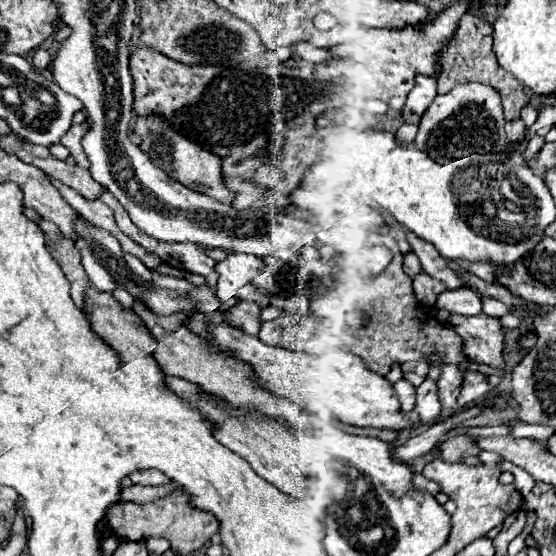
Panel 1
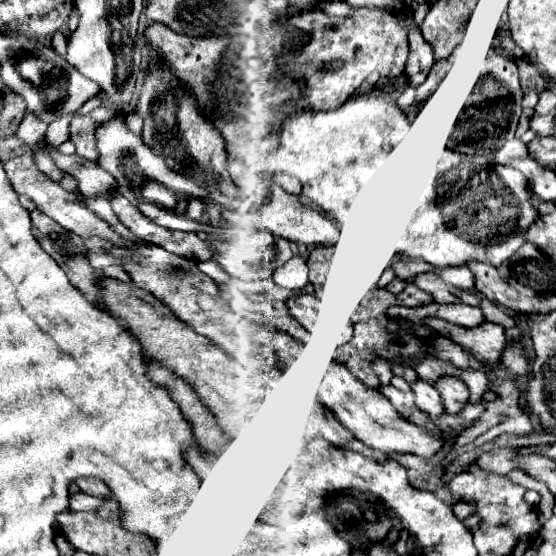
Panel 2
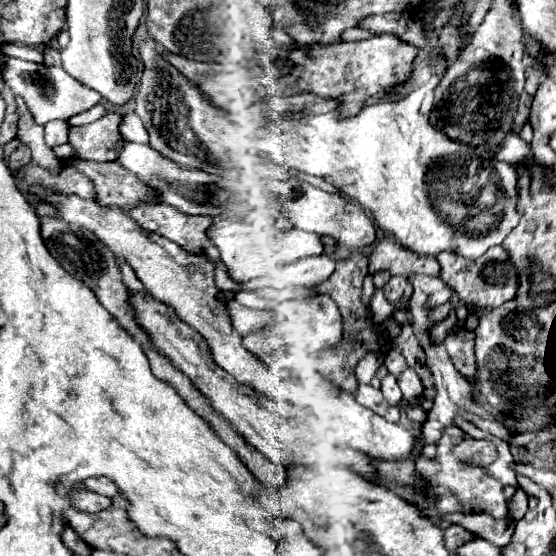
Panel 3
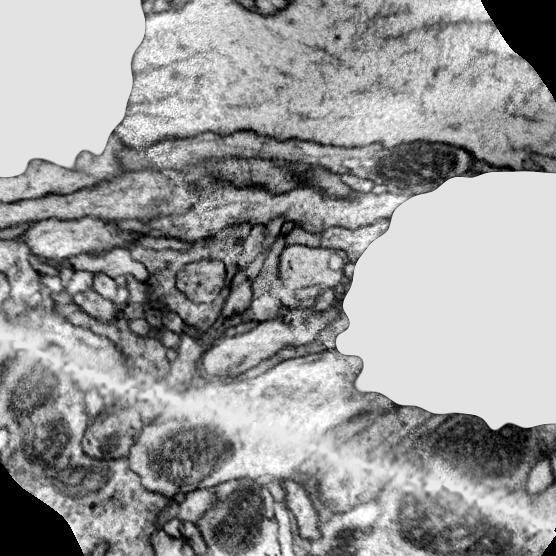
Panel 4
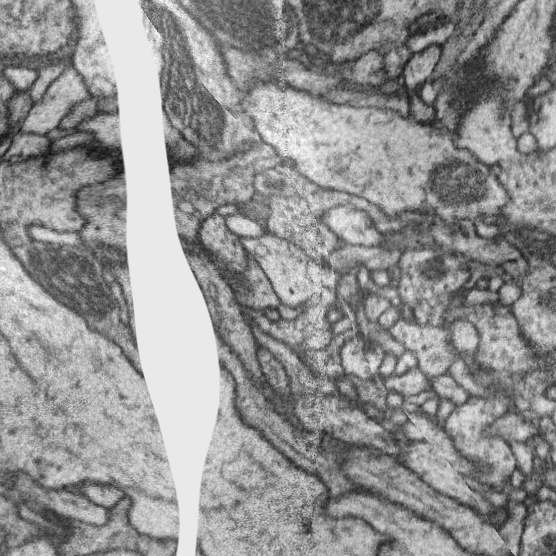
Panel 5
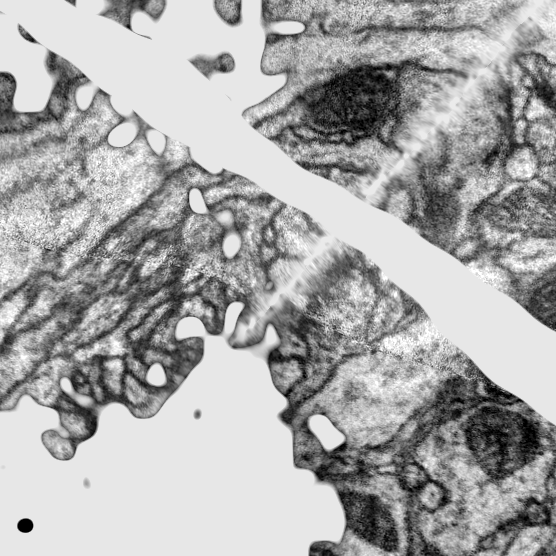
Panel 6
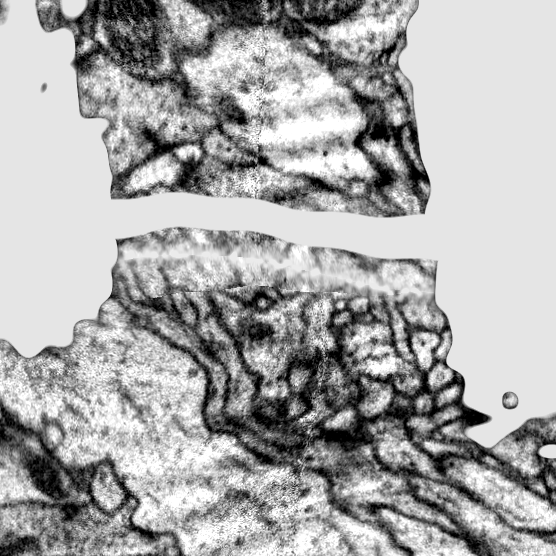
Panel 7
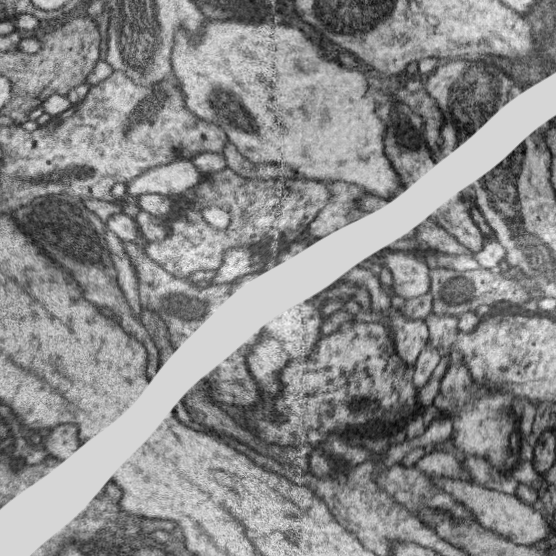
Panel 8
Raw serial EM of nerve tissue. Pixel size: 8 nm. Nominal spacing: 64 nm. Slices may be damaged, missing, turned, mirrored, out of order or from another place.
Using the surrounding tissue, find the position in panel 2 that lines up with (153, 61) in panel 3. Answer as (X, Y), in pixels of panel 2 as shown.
(155, 41)

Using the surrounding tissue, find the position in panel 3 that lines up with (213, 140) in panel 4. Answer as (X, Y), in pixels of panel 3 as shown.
(226, 432)

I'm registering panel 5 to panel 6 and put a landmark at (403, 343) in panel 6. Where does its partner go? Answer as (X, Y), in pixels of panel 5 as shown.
(273, 132)

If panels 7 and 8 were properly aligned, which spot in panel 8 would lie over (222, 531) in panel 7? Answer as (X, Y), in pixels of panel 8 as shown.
(234, 526)

